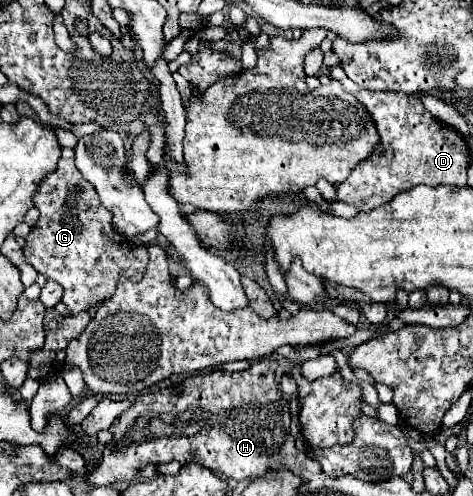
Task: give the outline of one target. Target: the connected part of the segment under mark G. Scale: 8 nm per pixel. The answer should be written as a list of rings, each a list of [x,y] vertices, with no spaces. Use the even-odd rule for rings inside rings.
[[[59,160],[59,168],[39,186],[35,206],[39,210],[39,222],[25,238],[23,256],[37,272],[63,286],[63,302],[71,314],[89,310],[111,298],[121,276],[129,276],[129,280],[143,278],[149,252],[133,246],[113,230],[111,212],[101,204],[95,188],[77,172],[73,160]]]

